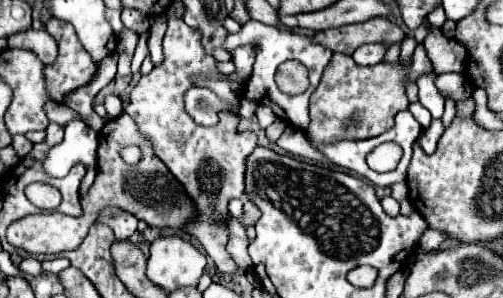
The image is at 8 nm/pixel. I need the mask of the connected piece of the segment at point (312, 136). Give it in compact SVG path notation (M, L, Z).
M417 44L409 64L391 64L383 60L375 66L359 66L349 54L335 52L323 70L319 86L311 94L311 124L307 128L309 140L321 144L339 140L365 140L383 134L393 126L395 114L409 106L409 100L405 96L405 82L417 80L429 72L433 72L433 66L423 44Z

